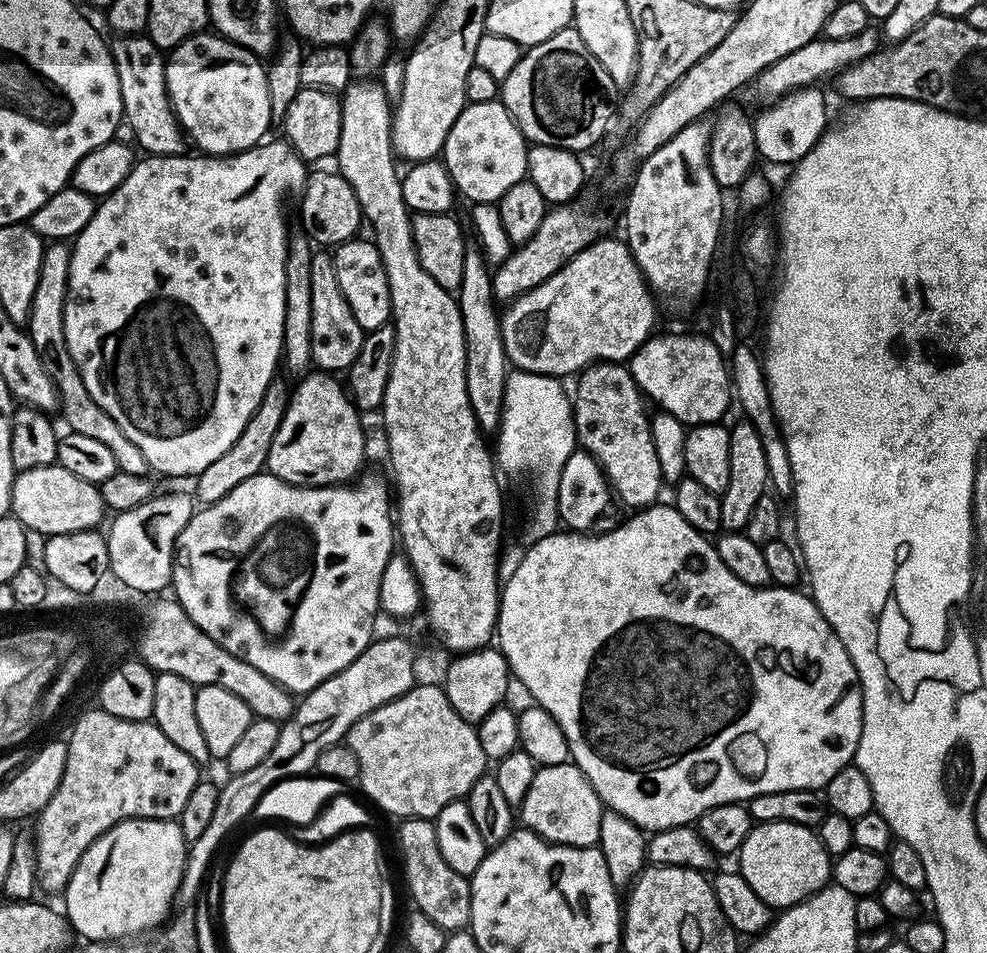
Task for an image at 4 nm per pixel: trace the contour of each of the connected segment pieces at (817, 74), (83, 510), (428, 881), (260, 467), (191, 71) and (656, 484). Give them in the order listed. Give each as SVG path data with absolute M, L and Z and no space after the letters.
M879 27L863 28L854 38L817 38L806 42L802 50L794 50L794 54L786 54L786 58L778 58L766 70L762 70L754 81L754 89L760 96L765 96L768 102L780 99L788 92L798 91L800 88L810 88L819 85L827 78L835 77L837 72L854 66L854 62L862 62L862 58L872 56L882 47L882 32Z
M57 463L17 471L12 483L10 512L25 529L38 530L46 538L99 529L100 519L106 516L99 487L78 478L78 474L70 474L70 470Z
M404 818L400 824L400 852L404 855L404 880L408 883L408 892L412 895L415 907L430 922L443 928L445 933L459 932L469 927L470 894L472 886L469 877L450 870L442 850L438 850L438 834L432 820Z
M273 378L266 394L262 394L262 402L258 402L250 422L246 422L242 434L238 434L234 446L230 446L230 450L226 450L222 458L214 458L214 462L210 462L210 466L206 466L206 470L202 470L199 476L195 477L194 496L201 505L207 506L226 498L226 494L230 494L234 486L246 482L246 478L261 475L265 471L274 434L278 434L278 426L282 426L282 418L286 414L289 395L289 385L284 385L280 378Z
M219 34L208 35L192 36L167 53L164 65L166 90L185 137L191 143L193 140L200 147L197 149L201 153L229 157L238 152L255 149L269 135L269 133L267 134L268 127L273 127L268 73L261 57L247 52L233 40L225 40Z
M597 362L589 364L575 377L576 396L572 400L572 417L576 423L576 439L579 447L600 463L608 486L615 499L620 500L628 510L639 510L655 504L661 499L660 484L665 483L658 466L658 450L654 450L654 438L649 413L644 413L645 397L636 384L631 370L620 362Z

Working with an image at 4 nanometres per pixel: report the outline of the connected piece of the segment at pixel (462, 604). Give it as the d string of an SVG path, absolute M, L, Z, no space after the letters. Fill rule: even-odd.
M360 78L357 79L355 82L349 84L348 89L342 93L342 103L340 106L342 110L342 134L338 134L338 150L336 151L336 155L334 157L335 167L338 169L340 176L342 178L346 178L346 182L350 182L350 190L354 190L354 194L358 198L358 202L360 203L360 210L363 216L363 219L366 221L367 227L368 224L372 227L372 233L370 233L371 239L375 242L378 246L378 254L382 254L382 266L386 270L386 278L388 279L388 285L390 286L390 302L392 303L392 318L391 318L391 325L396 330L396 345L394 346L394 358L392 359L392 365L390 366L390 378L386 382L386 394L384 395L384 402L382 405L382 413L384 412L384 432L388 435L388 456L392 459L392 476L396 479L396 488L394 484L394 496L396 496L400 501L395 501L394 504L394 524L395 527L398 529L398 544L400 544L404 549L402 549L402 555L405 559L408 560L408 564L413 570L413 574L416 575L416 580L420 586L420 594L422 597L422 612L428 615L428 624L432 627L432 632L434 635L437 636L439 643L443 645L445 649L448 650L449 653L452 654L463 654L466 652L477 652L479 648L486 648L489 647L493 643L494 640L494 633L497 631L498 628L498 617L500 614L500 593L502 591L502 580L501 577L496 577L496 555L500 552L500 531L504 528L504 500L500 497L500 484L496 481L496 476L498 477L497 469L494 467L494 456L493 453L490 451L489 445L488 448L484 445L485 437L482 435L480 431L480 427L478 426L478 422L474 418L474 410L470 410L470 398L466 394L466 346L464 345L464 331L462 330L462 318L460 317L460 306L457 300L457 297L453 295L451 291L447 288L443 288L442 286L438 286L438 282L434 282L434 278L430 278L430 274L426 274L426 270L422 266L422 262L418 258L418 250L414 246L414 234L412 233L412 218L413 213L409 212L408 207L406 206L406 198L402 198L402 186L400 185L402 176L401 173L398 171L396 173L396 164L398 165L398 157L395 152L392 151L392 114L394 111L393 105L388 100L386 94L384 93L383 86L381 83L377 82L375 79L372 78Z

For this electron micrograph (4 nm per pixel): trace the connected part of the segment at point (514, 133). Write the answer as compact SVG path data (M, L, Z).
M499 99L490 102L478 102L468 104L458 114L458 122L450 126L450 134L444 143L442 159L448 168L448 173L456 186L457 193L464 196L472 204L496 204L510 186L517 184L519 180L525 179L528 174L528 150L529 141L524 139L519 126L514 122L511 114L504 109Z

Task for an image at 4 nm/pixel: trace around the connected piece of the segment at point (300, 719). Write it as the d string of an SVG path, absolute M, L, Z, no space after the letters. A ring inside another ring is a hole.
M385 635L384 640L373 639L350 666L346 666L338 674L326 678L314 690L303 693L304 700L295 705L294 711L287 720L280 724L278 745L270 752L270 758L266 758L260 766L243 774L231 775L228 782L220 787L217 809L206 826L206 831L191 841L188 848L188 858L184 862L182 882L176 891L175 903L192 904L200 887L204 884L204 875L208 872L208 863L216 852L216 847L225 838L226 834L246 816L250 816L259 798L263 796L269 787L285 778L307 775L313 771L318 760L318 754L331 745L339 743L347 737L350 726L358 722L370 710L378 710L386 702L406 694L416 684L414 676L414 660L417 649L412 649L412 644L404 640L403 635Z

